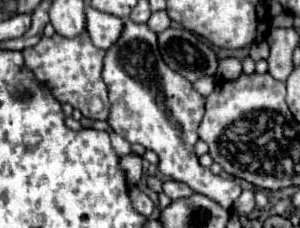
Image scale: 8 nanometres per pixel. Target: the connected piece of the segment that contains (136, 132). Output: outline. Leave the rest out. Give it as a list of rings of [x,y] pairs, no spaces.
[[[124,21],[120,39],[106,49],[102,79],[110,95],[110,127],[128,143],[140,143],[158,155],[158,169],[176,181],[186,183],[194,193],[202,193],[230,209],[240,195],[240,187],[229,176],[212,175],[200,167],[192,147],[198,141],[196,129],[204,113],[204,97],[198,95],[188,79],[172,71],[160,57],[156,33],[144,23]]]

